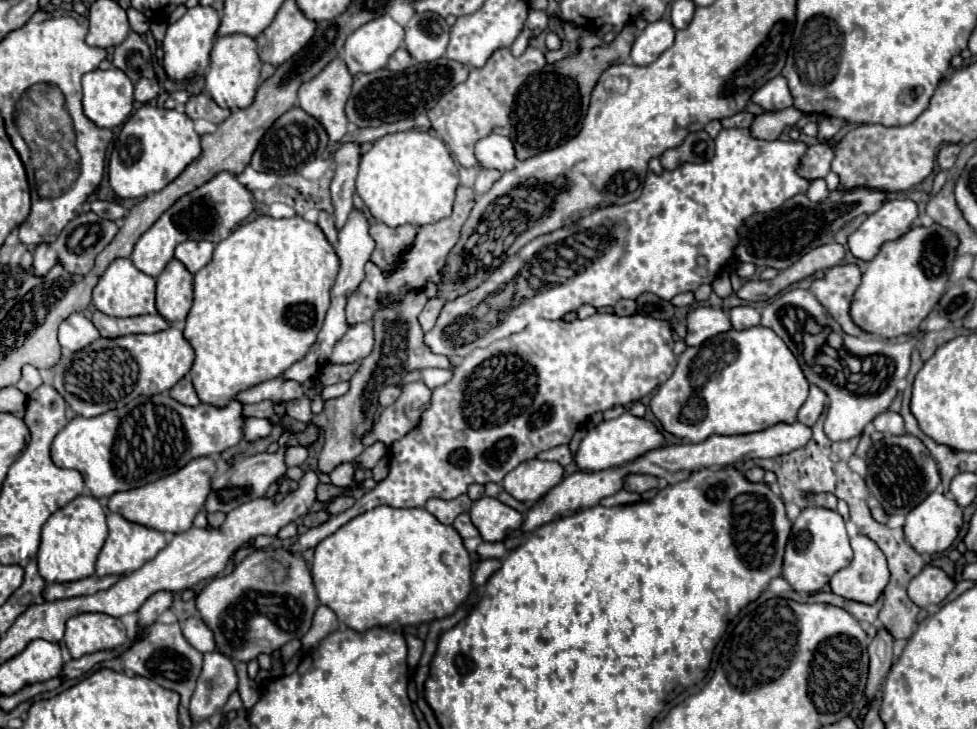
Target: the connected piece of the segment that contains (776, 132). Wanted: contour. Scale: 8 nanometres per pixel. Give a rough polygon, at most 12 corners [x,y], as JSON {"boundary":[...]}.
{"boundary":[[796,108],[758,114],[750,134],[778,140],[786,120],[798,120]]}

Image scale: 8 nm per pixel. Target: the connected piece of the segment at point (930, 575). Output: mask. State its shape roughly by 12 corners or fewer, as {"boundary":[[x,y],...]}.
{"boundary":[[926,566],[908,586],[918,608],[940,604],[954,580]]}

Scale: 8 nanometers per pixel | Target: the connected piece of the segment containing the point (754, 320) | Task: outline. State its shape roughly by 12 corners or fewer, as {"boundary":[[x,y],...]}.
{"boundary":[[752,306],[730,310],[734,330],[760,324],[760,312]]}

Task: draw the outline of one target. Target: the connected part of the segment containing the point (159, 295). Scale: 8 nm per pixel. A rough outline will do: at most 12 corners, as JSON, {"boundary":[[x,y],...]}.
{"boundary":[[176,258],[156,278],[156,308],[186,320],[192,274]]}

